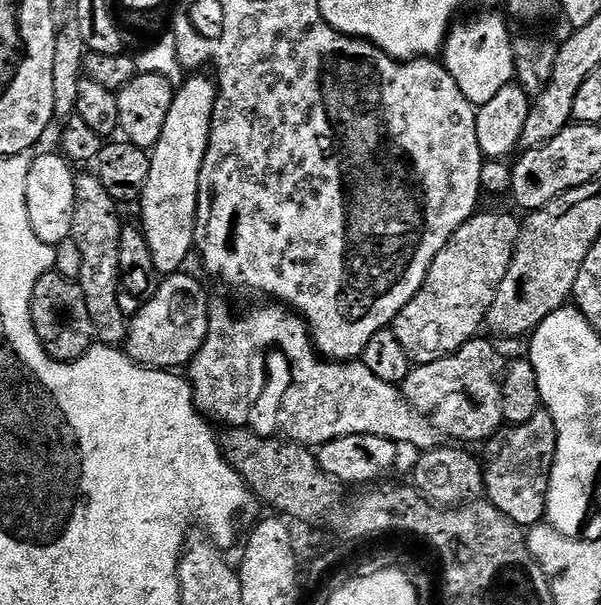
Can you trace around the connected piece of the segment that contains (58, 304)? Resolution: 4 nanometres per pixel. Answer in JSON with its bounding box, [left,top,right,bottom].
[32,273,97,362]

